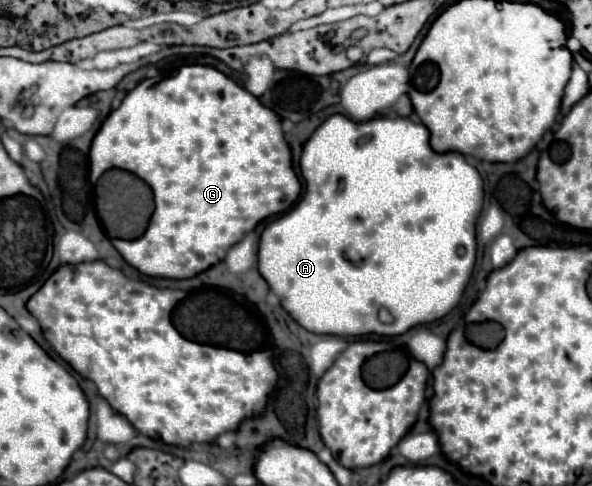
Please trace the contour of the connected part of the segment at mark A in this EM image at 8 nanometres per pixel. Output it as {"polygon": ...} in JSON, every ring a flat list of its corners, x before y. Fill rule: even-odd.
{"polygon":[[331,115,323,125,317,127,317,131,307,141,307,147,303,147,301,155,301,175,305,179,305,191,299,199,299,203,289,209,285,215,271,221,259,243,259,271,269,283,271,291,281,299,281,305,291,313,291,317,303,325,305,329,313,333,331,333,331,335,345,335,345,337,357,337,357,335,401,335,409,331,415,325,431,323,441,317,445,317,461,299,465,285,473,273,475,265,475,223,483,205,483,181,475,167,471,167,465,157,457,151,447,153,435,153,429,147,429,131,423,123,413,123,409,117,375,117,365,123,355,123,345,115],[385,307,391,311,395,321,391,325,385,325,377,319,379,309]]}

